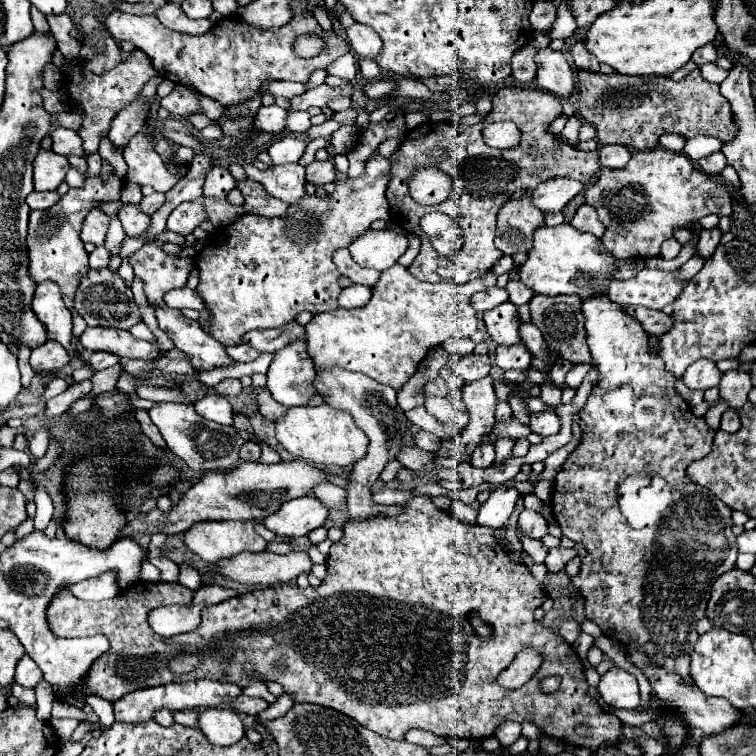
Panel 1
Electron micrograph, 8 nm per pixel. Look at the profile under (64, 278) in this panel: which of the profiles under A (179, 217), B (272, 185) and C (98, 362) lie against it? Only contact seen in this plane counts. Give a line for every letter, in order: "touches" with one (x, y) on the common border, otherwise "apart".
A: apart
B: apart
C: apart

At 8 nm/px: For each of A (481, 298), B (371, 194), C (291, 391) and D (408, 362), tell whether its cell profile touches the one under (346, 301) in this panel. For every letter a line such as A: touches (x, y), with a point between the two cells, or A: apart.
A: apart
B: touches (338, 298)
C: apart
D: touches (359, 307)

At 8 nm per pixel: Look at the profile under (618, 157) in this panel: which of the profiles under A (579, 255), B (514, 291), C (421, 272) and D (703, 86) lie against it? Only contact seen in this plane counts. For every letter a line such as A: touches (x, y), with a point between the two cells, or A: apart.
A: apart
B: apart
C: touches (599, 159)
D: touches (616, 144)

